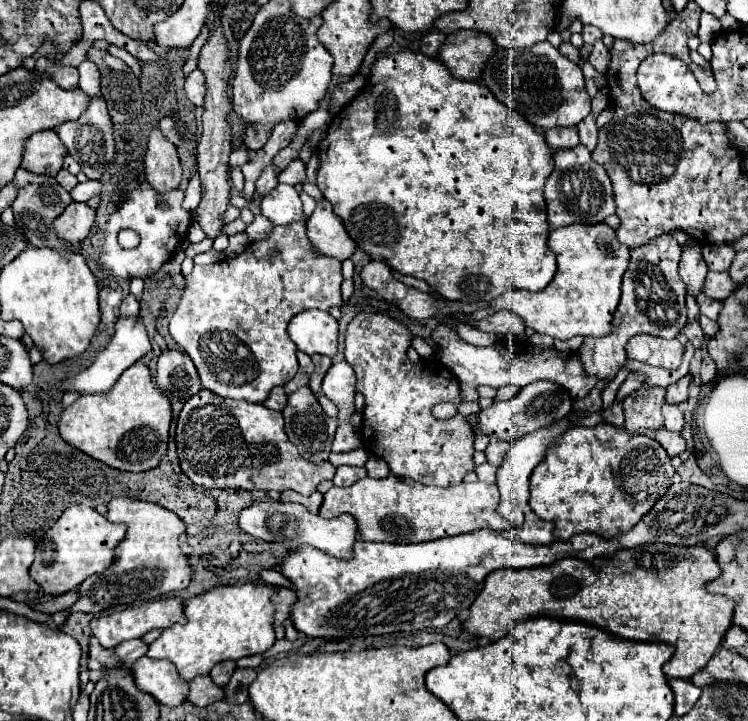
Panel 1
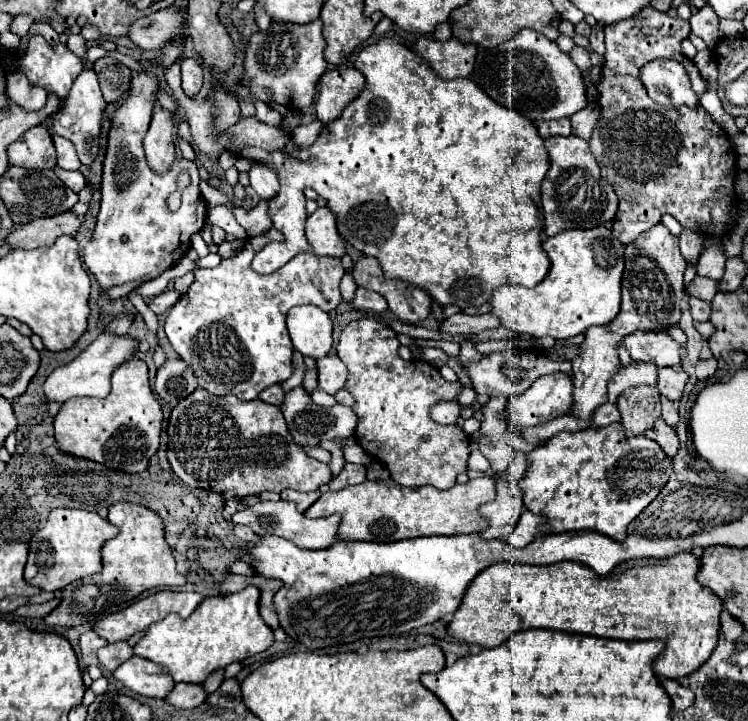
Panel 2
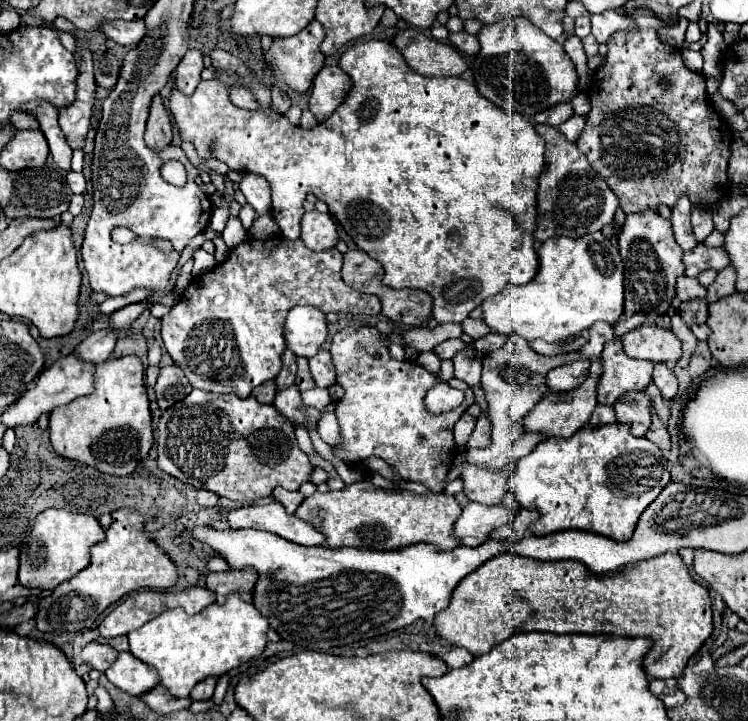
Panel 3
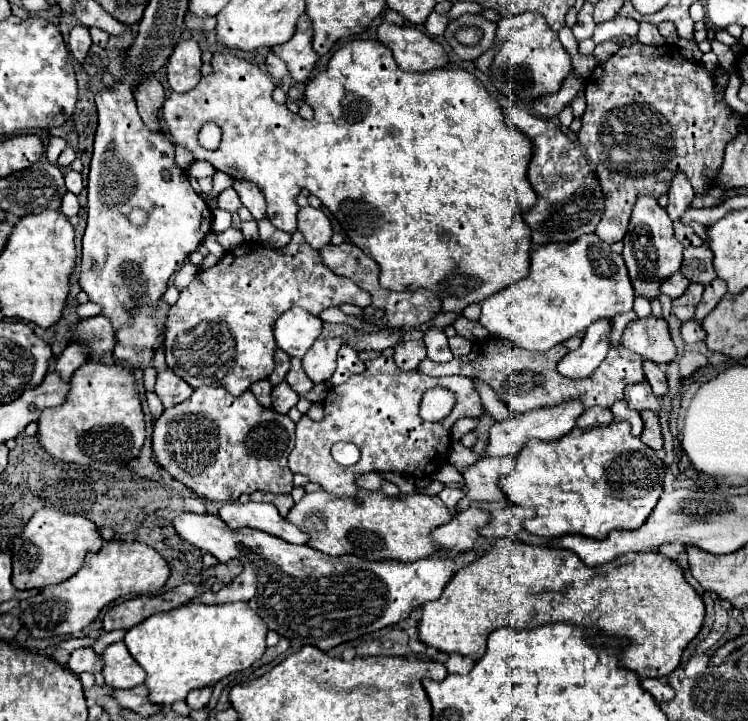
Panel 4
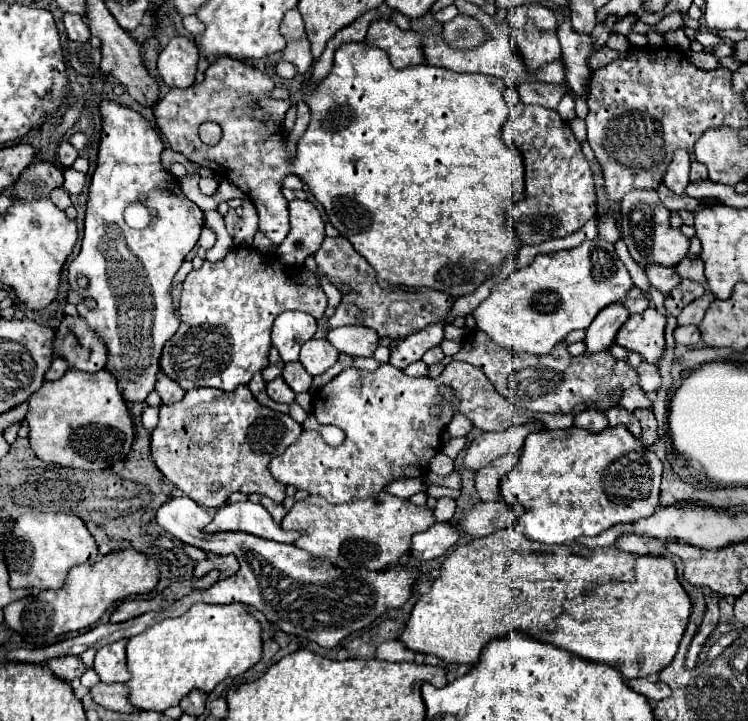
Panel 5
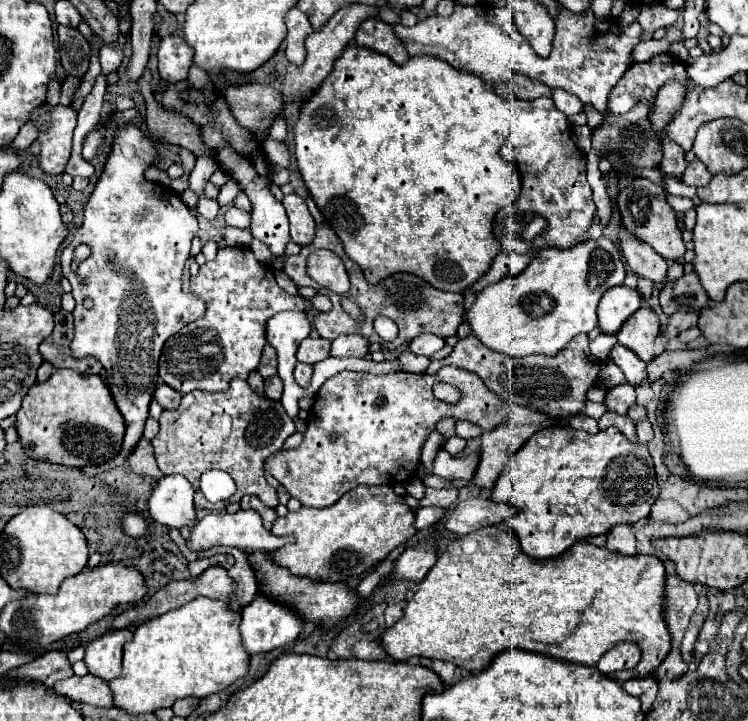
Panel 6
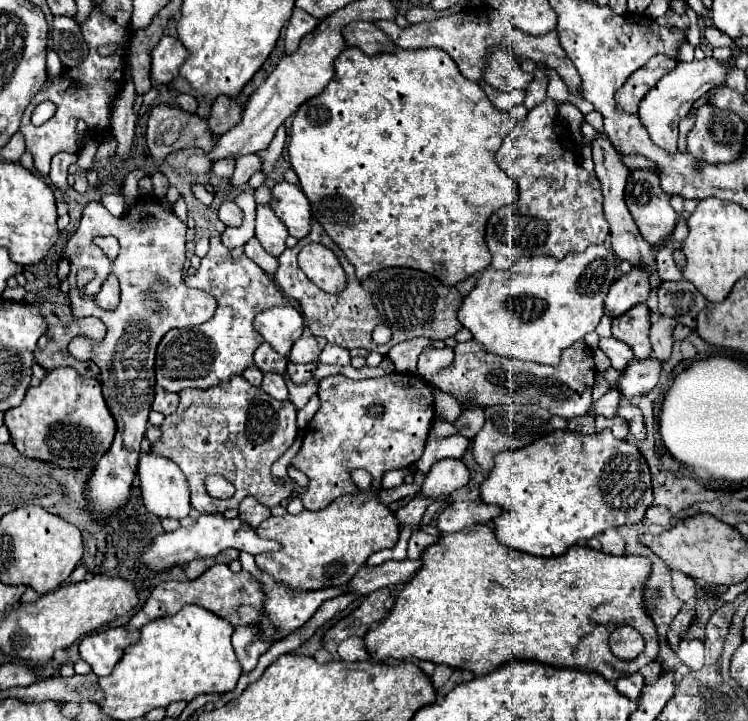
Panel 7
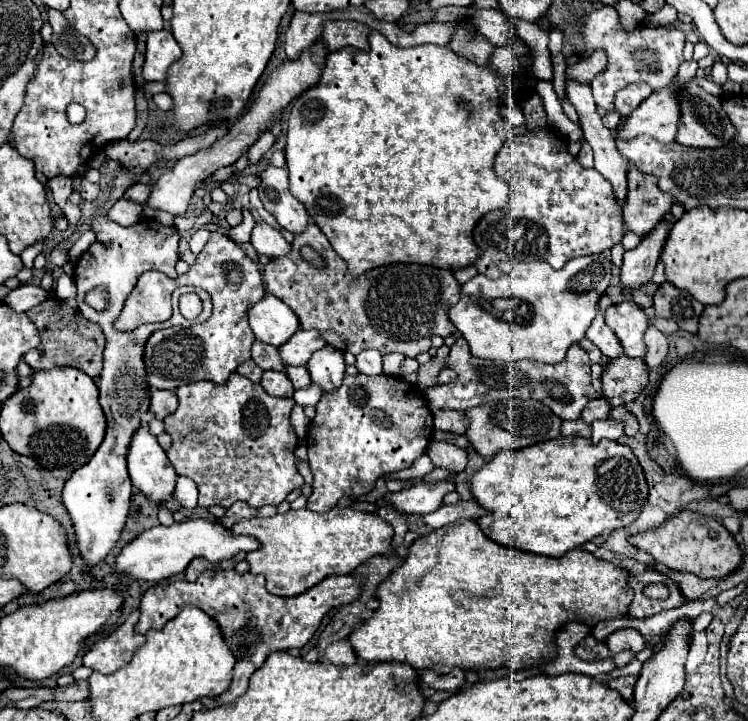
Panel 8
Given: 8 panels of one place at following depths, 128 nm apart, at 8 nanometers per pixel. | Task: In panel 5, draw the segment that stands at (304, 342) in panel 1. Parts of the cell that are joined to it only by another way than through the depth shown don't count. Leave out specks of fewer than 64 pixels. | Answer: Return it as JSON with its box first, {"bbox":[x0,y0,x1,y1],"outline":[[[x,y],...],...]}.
{"bbox":[272,312,316,364],"outline":[[[282,312],[274,320],[272,346],[278,348],[284,364],[296,362],[300,346],[316,332],[316,320],[306,312]]]}

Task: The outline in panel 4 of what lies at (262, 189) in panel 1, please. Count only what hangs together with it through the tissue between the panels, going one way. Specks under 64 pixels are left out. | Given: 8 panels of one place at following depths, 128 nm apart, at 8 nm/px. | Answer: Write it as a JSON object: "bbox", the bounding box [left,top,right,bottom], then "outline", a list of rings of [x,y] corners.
{"bbox":[234,182,264,220],"outline":[[[234,182],[234,190],[238,192],[242,204],[252,212],[252,216],[256,220],[262,220],[264,214],[264,196],[260,194],[260,190],[256,190],[256,186],[252,186],[250,182]]]}

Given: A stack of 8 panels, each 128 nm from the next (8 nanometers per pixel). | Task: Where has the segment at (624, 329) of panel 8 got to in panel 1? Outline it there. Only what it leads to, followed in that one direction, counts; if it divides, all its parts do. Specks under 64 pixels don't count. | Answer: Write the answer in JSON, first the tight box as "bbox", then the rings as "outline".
{"bbox":[626,334,684,368],"outline":[[[636,334],[626,344],[626,354],[632,360],[640,360],[650,366],[662,366],[662,368],[678,368],[684,346],[680,340],[664,340],[650,334]]]}

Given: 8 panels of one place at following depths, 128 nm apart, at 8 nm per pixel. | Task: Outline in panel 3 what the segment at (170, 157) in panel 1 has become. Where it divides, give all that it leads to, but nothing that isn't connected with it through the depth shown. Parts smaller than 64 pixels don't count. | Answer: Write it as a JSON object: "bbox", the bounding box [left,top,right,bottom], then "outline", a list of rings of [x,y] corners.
{"bbox":[146,94,172,150],"outline":[[[156,94],[152,98],[152,104],[150,104],[150,114],[148,114],[148,122],[146,122],[146,142],[154,150],[164,148],[172,142],[170,116],[164,108],[164,102],[162,102],[160,94]]]}

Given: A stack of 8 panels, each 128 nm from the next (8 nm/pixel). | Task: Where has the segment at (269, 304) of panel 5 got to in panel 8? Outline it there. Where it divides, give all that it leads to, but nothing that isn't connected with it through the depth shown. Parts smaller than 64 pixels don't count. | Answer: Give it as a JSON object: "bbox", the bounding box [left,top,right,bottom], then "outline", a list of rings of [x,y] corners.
{"bbox":[144,232,264,390],"outline":[[[212,232],[204,250],[196,256],[196,264],[176,280],[180,286],[190,284],[206,290],[212,296],[212,316],[190,328],[166,328],[150,334],[144,346],[146,380],[158,390],[176,390],[182,384],[210,380],[224,384],[228,376],[246,360],[250,360],[250,346],[256,340],[248,326],[248,308],[262,298],[264,282],[258,266],[232,242],[226,234]]]}

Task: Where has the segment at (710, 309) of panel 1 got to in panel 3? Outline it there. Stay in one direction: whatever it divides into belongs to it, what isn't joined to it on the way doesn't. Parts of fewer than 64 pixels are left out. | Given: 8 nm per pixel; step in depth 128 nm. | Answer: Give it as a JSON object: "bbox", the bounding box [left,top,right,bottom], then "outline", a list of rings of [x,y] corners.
{"bbox":[680,298,708,326],"outline":[[[700,298],[682,302],[682,304],[680,304],[680,316],[684,318],[684,322],[686,322],[688,326],[706,324],[706,318],[708,318],[708,304],[706,304],[704,300],[700,300]]]}

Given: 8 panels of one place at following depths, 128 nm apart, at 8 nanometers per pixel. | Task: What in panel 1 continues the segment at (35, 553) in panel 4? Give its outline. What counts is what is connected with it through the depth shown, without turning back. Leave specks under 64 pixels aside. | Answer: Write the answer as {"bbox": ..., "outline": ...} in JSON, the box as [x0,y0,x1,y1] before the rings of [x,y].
{"bbox":[30,506,126,596],"outline":[[[72,506],[62,512],[56,524],[38,540],[36,558],[30,566],[32,580],[52,596],[74,590],[82,580],[92,574],[104,572],[114,560],[114,546],[124,538],[126,526],[112,524],[106,516],[86,506]]]}

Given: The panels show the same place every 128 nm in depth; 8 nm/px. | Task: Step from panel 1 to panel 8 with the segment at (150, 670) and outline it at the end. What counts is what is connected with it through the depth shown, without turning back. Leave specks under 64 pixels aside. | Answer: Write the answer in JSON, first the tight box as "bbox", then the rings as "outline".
{"bbox":[84,610,146,674],"outline":[[[132,610],[126,622],[116,632],[112,632],[108,640],[96,642],[96,646],[92,646],[86,652],[84,666],[98,670],[102,674],[112,674],[124,668],[132,660],[134,652],[146,642],[146,638],[134,630],[138,618],[140,610]]]}

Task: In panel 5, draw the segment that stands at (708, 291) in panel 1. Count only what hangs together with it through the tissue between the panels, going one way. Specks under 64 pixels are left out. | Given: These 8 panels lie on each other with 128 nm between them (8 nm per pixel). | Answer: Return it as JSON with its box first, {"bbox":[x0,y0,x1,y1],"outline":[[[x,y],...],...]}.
{"bbox":[646,264,680,294],"outline":[[[648,264],[646,268],[648,280],[654,288],[658,288],[662,294],[668,294],[676,284],[680,284],[680,276],[674,272],[674,268],[664,268],[662,264]]]}

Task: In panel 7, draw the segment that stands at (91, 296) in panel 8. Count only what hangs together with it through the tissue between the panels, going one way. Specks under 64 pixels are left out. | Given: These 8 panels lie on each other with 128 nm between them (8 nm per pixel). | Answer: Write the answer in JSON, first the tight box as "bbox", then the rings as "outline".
{"bbox":[94,275,120,310],"outline":[[[110,275],[101,290],[94,296],[96,304],[104,310],[115,309],[120,302],[120,289],[118,279],[114,275]]]}

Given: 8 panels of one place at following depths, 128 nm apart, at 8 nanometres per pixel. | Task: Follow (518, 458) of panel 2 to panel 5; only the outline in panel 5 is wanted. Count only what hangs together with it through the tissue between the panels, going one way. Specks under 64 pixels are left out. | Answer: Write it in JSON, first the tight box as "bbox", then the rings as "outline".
{"bbox":[410,522,458,562],"outline":[[[436,522],[426,532],[412,536],[410,554],[420,562],[428,562],[446,554],[448,548],[456,544],[456,540],[458,540],[458,530],[450,522],[442,522],[442,524]]]}

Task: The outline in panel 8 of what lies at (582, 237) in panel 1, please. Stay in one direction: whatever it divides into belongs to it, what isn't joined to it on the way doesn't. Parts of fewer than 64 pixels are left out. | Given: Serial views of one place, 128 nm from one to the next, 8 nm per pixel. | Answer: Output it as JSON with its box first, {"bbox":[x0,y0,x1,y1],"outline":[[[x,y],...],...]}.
{"bbox":[448,254,610,362],"outline":[[[604,254],[580,256],[570,260],[562,270],[552,270],[546,262],[502,262],[500,278],[490,280],[482,274],[474,276],[462,284],[460,302],[450,308],[448,318],[456,330],[464,336],[470,346],[470,352],[476,358],[516,362],[522,358],[538,362],[560,362],[566,356],[566,350],[584,338],[592,318],[596,316],[598,298],[606,292],[610,284],[610,260]]]}

